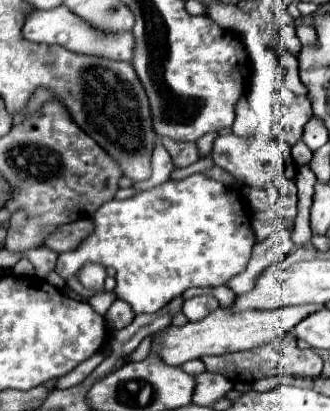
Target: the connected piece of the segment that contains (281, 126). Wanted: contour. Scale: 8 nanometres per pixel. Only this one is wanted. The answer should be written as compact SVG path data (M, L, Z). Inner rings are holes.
M283 89L279 93L279 103L275 105L275 123L273 123L273 135L279 141L287 141L289 145L295 145L301 139L303 125L309 121L311 115L311 103L307 95L295 95L289 89Z

